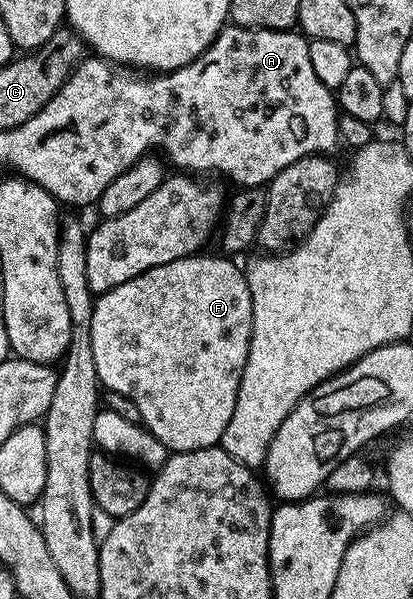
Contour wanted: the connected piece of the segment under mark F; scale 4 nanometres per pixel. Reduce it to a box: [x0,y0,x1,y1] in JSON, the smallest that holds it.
[90,254,252,453]

